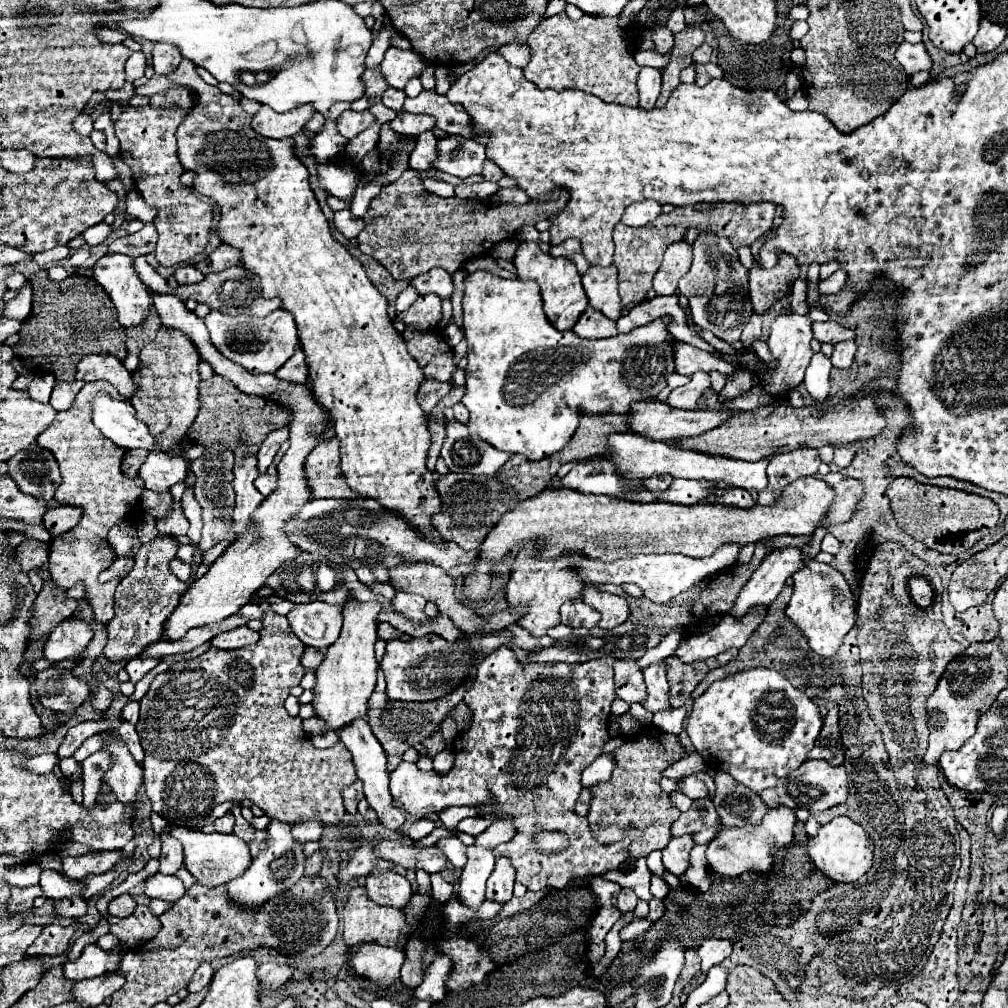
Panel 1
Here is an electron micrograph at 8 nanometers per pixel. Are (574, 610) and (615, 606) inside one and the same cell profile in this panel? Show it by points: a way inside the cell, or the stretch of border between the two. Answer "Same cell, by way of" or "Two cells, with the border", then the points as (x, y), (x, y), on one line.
Two cells, with the border (582, 601), (584, 603), (587, 603), (590, 607), (594, 607), (594, 609), (596, 609), (596, 611), (600, 613), (601, 619), (597, 626)

